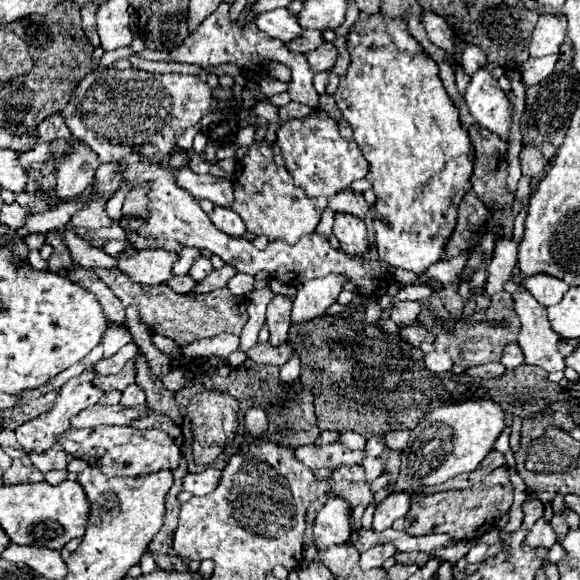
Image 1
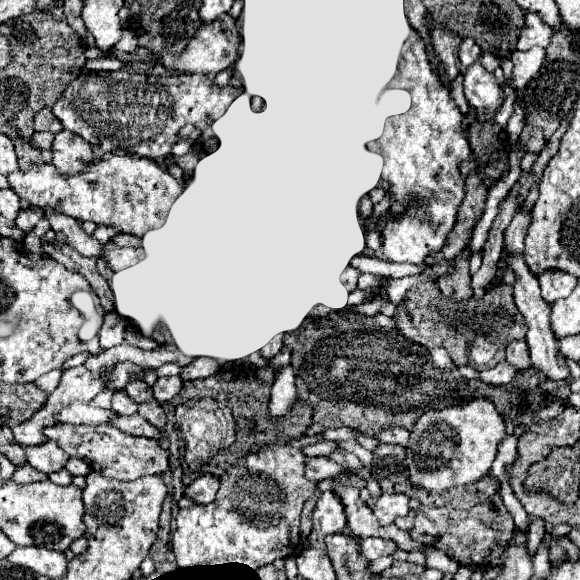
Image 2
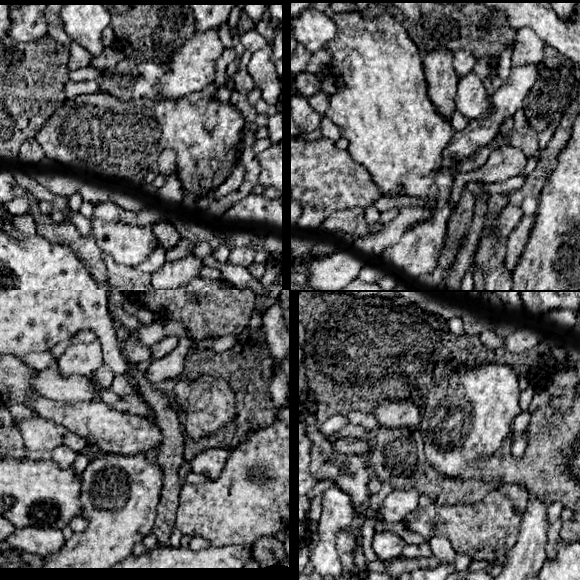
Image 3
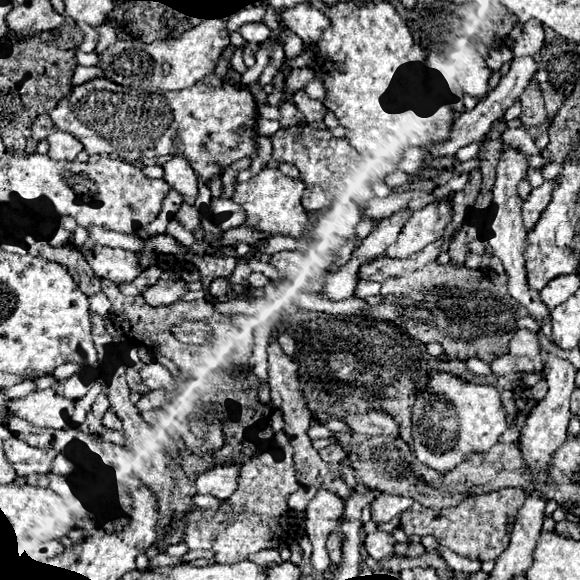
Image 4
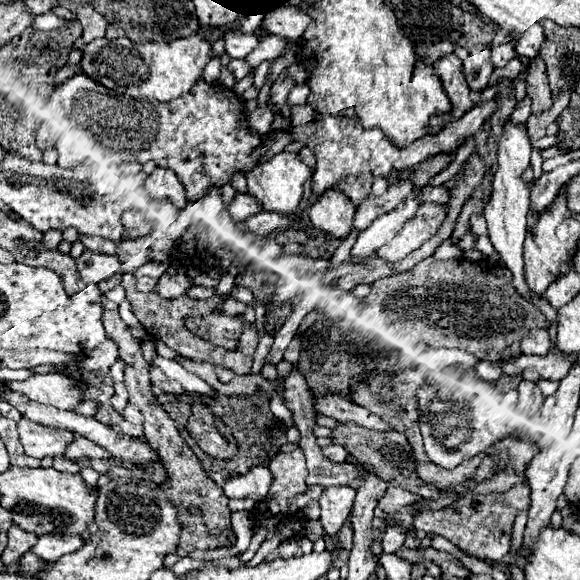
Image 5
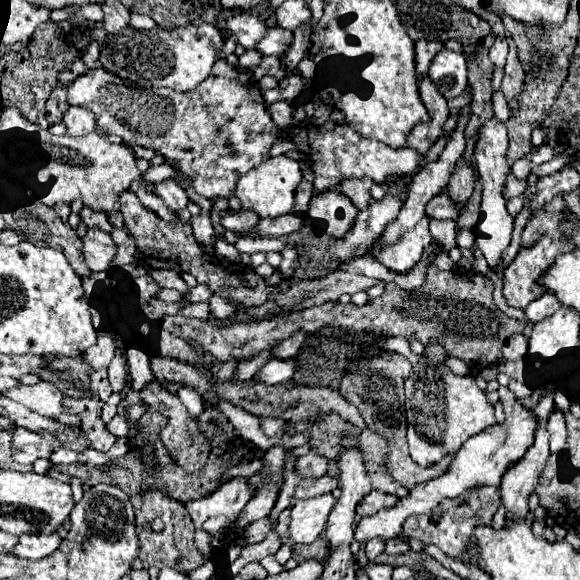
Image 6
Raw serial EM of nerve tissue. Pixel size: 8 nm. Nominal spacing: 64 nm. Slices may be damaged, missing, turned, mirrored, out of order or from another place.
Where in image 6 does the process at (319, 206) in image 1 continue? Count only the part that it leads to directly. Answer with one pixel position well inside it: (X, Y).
(267, 189)

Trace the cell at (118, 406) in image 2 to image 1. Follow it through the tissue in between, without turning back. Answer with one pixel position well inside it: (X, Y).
(133, 396)

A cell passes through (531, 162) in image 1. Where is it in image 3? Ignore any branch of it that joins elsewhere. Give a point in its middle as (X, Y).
(523, 135)

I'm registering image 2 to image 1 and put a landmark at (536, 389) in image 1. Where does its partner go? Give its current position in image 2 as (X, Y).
(541, 400)

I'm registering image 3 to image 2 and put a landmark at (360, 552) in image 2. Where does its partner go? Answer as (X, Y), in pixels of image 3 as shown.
(371, 548)

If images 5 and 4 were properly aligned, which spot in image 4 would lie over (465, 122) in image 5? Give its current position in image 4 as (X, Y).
(460, 129)

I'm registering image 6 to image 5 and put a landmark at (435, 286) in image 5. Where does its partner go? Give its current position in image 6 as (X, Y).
(435, 293)

